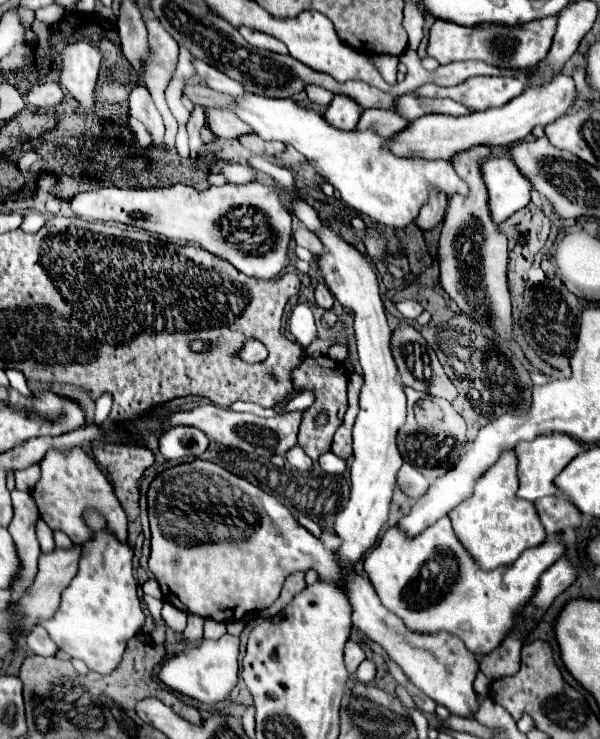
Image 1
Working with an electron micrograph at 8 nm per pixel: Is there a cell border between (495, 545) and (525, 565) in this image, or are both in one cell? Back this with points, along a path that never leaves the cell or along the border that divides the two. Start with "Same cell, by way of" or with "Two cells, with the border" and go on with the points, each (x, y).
Two cells, with the border (469, 552), (478, 563), (478, 566), (482, 570), (488, 571), (500, 566), (513, 564), (528, 548), (539, 546), (542, 543)

